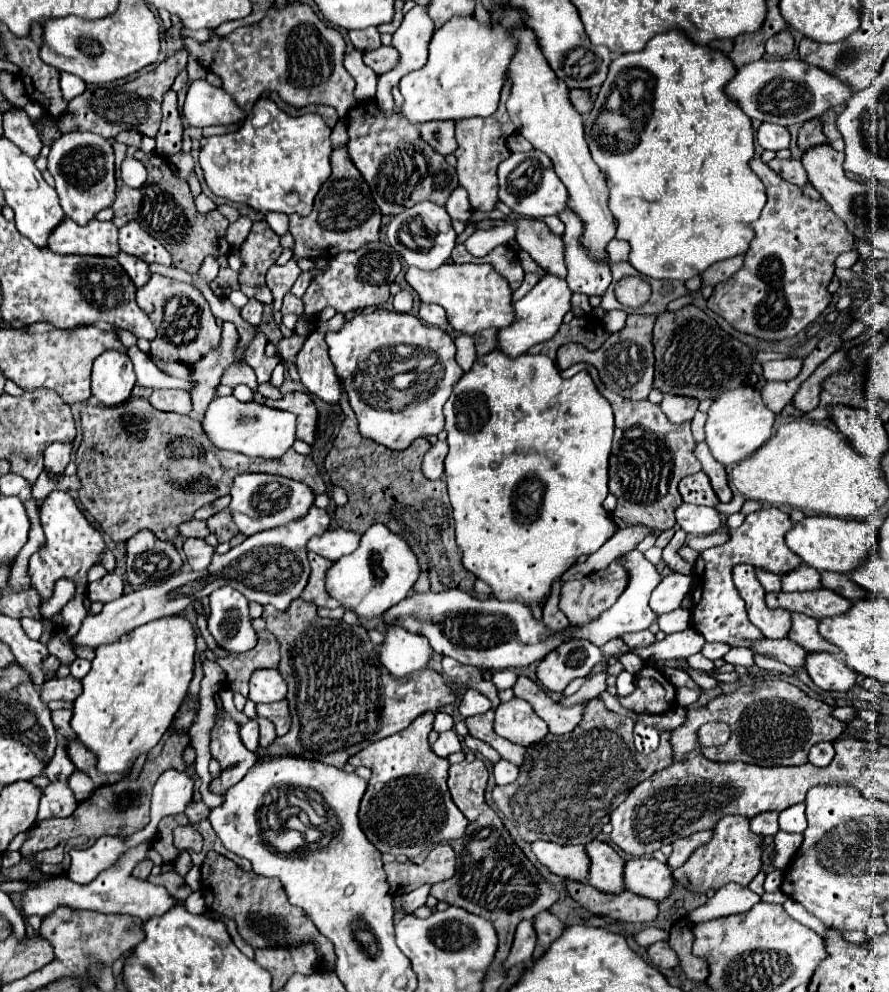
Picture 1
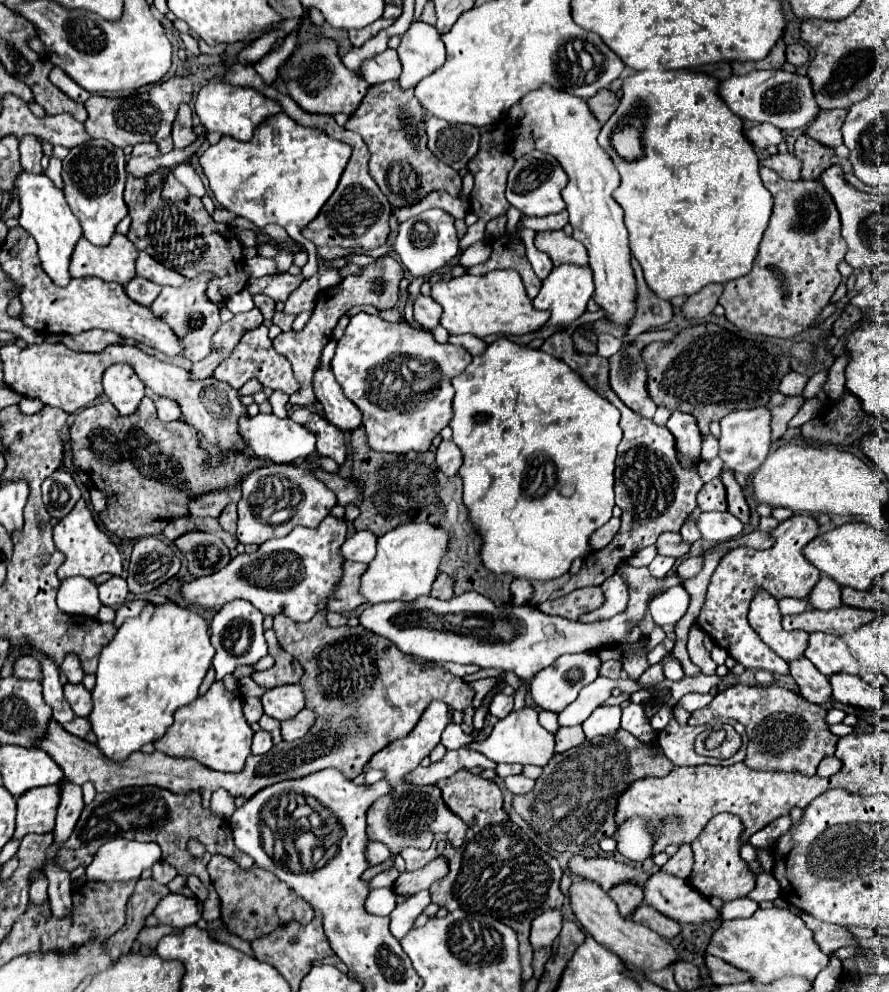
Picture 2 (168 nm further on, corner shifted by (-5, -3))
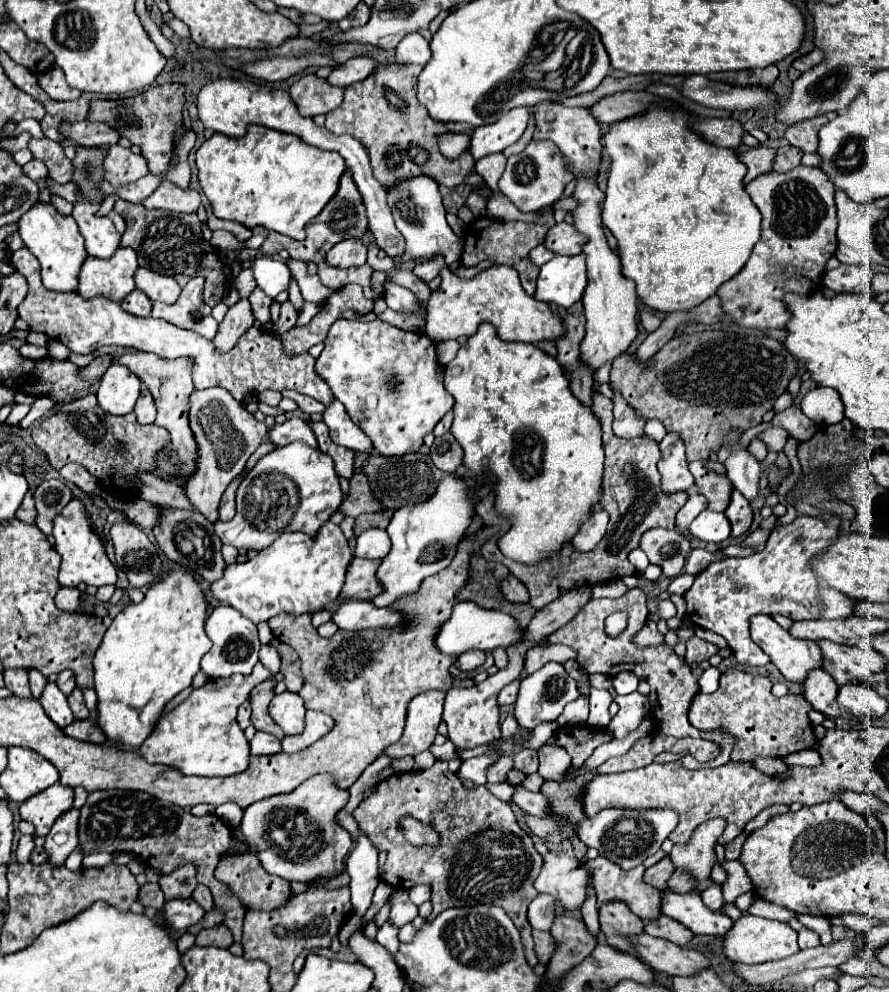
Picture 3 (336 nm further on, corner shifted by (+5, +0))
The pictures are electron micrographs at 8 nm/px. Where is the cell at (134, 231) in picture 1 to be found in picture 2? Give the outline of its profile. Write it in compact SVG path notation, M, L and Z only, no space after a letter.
M143 250L139 252L135 266L137 266L139 276L145 276L145 278L149 278L149 280L161 284L161 286L163 286L163 284L179 286L179 284L185 282L185 278L183 278L179 272L169 270L169 268L163 268L163 264L159 264L153 256L149 256L149 254L143 252Z

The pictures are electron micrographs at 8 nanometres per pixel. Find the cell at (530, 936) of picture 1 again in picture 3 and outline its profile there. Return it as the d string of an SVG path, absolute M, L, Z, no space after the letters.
M541 895L529 903L529 923L533 929L549 931L555 919L555 897Z

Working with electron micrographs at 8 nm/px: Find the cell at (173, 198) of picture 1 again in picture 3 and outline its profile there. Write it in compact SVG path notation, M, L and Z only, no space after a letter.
M115 201L115 211L125 219L127 231L123 233L121 247L135 249L139 257L139 265L161 273L175 277L179 285L183 287L191 277L203 277L205 279L205 303L209 307L215 307L223 299L227 277L223 273L223 261L219 261L219 251L211 247L203 239L201 233L201 221L197 215L185 215L185 213L165 213L165 211L147 211L143 205L127 203L127 201Z

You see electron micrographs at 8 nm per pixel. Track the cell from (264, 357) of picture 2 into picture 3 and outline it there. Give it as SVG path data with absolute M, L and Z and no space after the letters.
M19 249L11 253L11 261L15 263L17 271L25 275L29 283L29 293L25 301L19 305L19 317L31 325L33 331L45 333L47 337L53 337L61 343L65 343L75 353L93 353L93 349L99 349L103 345L123 345L133 347L137 351L149 351L159 355L161 359L177 359L177 357L189 357L193 359L193 385L195 389L207 389L207 387L223 387L227 389L237 401L243 401L247 393L255 391L283 391L283 389L295 389L303 395L309 395L323 405L331 405L335 401L335 395L329 391L329 385L321 381L315 373L315 359L309 353L299 355L287 355L283 351L281 335L275 331L265 331L259 325L253 325L249 331L245 331L239 339L239 343L229 353L219 353L213 347L213 341L175 327L169 321L153 319L153 317L133 317L131 313L125 313L121 305L115 301L99 301L101 297L93 301L85 301L79 297L79 293L55 293L43 287L41 283L41 267L37 257L29 249Z

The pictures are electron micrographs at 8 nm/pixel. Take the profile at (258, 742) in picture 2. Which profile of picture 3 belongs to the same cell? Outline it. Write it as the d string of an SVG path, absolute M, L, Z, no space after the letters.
M257 733L251 739L251 755L275 755L281 753L281 739L273 737L271 733Z

